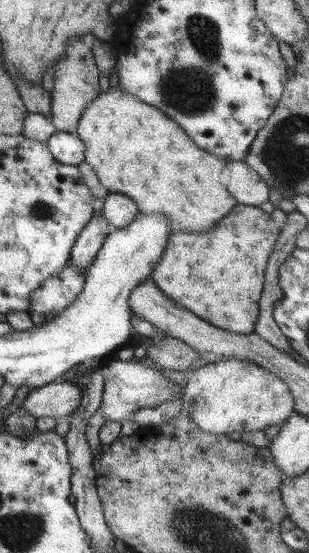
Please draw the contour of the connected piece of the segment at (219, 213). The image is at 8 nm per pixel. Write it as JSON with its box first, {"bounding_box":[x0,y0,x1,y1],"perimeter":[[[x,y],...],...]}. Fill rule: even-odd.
{"bounding_box":[76,80,237,233],"perimeter":[[[113,80],[110,89],[100,92],[84,109],[76,134],[84,142],[86,163],[93,167],[100,183],[108,192],[130,197],[138,205],[139,213],[164,215],[172,225],[172,232],[206,233],[214,229],[220,219],[224,219],[237,204],[236,198],[228,192],[223,181],[226,160],[200,149],[188,137],[188,133],[176,125],[172,119],[166,119],[160,109],[126,93]]]}

